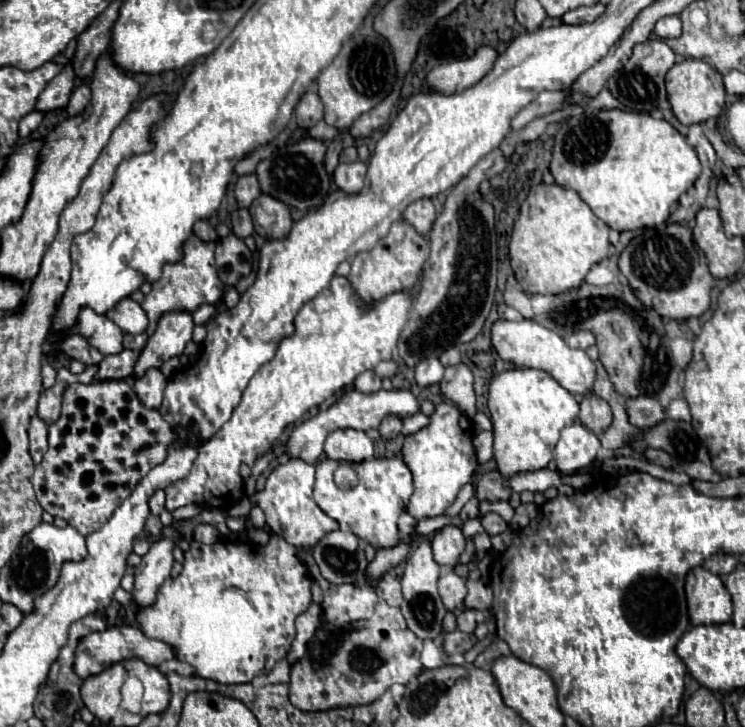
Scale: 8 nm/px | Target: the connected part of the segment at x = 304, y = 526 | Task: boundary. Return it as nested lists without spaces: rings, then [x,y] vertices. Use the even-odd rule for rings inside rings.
[[[288,460],[286,464],[276,466],[266,480],[266,488],[250,498],[256,506],[262,508],[266,524],[272,528],[272,532],[286,538],[286,542],[290,542],[296,548],[298,546],[314,548],[328,532],[338,528],[338,522],[326,516],[314,502],[312,486],[314,486],[314,466],[302,460]]]

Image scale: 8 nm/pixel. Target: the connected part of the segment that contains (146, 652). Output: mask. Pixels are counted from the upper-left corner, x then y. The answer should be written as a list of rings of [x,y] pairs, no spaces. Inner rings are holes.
[[[112,626],[112,628],[106,628],[104,632],[92,632],[78,642],[74,650],[74,672],[80,678],[88,678],[88,676],[100,674],[110,664],[122,662],[126,658],[142,658],[150,666],[160,666],[164,660],[174,658],[174,650],[160,640],[146,638],[142,630],[136,626]]]

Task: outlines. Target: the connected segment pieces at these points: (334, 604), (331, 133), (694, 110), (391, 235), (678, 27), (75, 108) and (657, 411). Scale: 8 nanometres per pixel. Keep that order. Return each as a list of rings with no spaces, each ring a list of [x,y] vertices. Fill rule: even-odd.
[[[330,586],[322,600],[326,630],[340,628],[344,638],[338,650],[320,668],[312,666],[312,658],[328,656],[316,650],[298,660],[290,670],[290,702],[300,710],[328,710],[334,706],[362,706],[380,698],[394,682],[408,684],[422,670],[422,640],[414,638],[406,628],[400,608],[392,608],[374,594],[372,586]]]
[[[320,120],[316,126],[312,126],[312,128],[308,130],[308,134],[310,134],[312,138],[316,138],[316,140],[332,140],[332,138],[338,134],[338,130],[336,130],[334,126],[328,126],[324,120]]]
[[[688,58],[680,64],[674,64],[670,72],[666,74],[666,90],[668,90],[668,102],[672,106],[674,116],[680,120],[680,124],[700,124],[708,118],[718,118],[724,104],[726,104],[726,92],[722,84],[720,72],[714,74],[712,66],[704,60]]]
[[[400,218],[390,226],[390,232],[384,238],[380,238],[370,252],[362,252],[352,260],[352,272],[348,280],[356,290],[356,294],[370,304],[372,300],[384,298],[386,294],[412,288],[418,282],[418,276],[428,258],[428,252],[430,252],[430,246],[426,236],[418,234],[412,224]]]
[[[664,16],[656,22],[654,26],[654,34],[658,38],[678,38],[682,34],[682,22],[678,16]]]
[[[82,84],[82,86],[78,86],[78,88],[72,92],[70,102],[68,102],[68,106],[66,106],[66,112],[68,112],[70,116],[78,116],[78,114],[82,114],[82,110],[88,106],[88,102],[90,102],[90,88],[88,88],[86,84]]]
[[[636,396],[626,400],[626,412],[630,424],[636,428],[650,428],[654,422],[660,422],[664,418],[664,410],[656,398],[650,396]]]

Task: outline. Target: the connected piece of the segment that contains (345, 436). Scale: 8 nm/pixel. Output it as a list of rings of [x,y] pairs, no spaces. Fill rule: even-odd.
[[[354,428],[330,432],[324,442],[324,452],[332,460],[354,462],[354,464],[374,458],[372,440],[366,436],[366,432]]]

